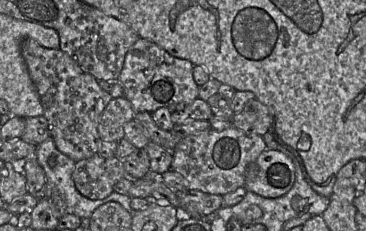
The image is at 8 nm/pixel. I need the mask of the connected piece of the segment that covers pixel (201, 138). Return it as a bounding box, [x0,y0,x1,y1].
[171,126,266,196]

